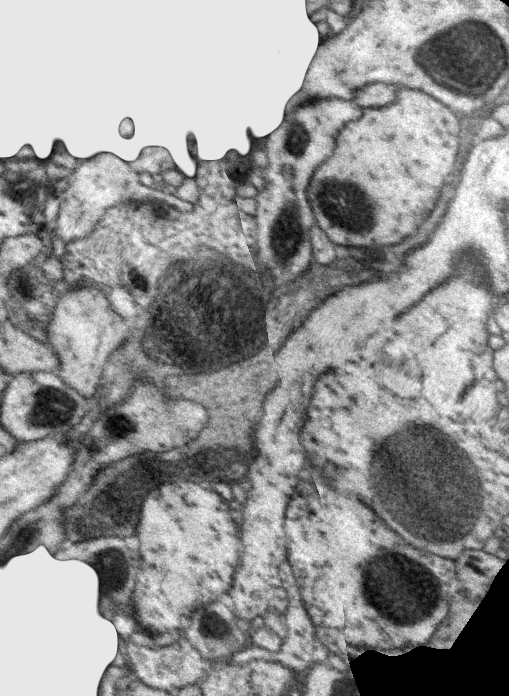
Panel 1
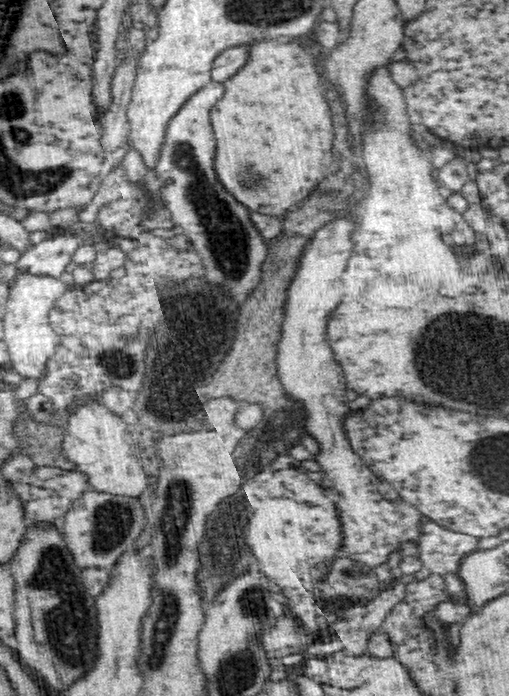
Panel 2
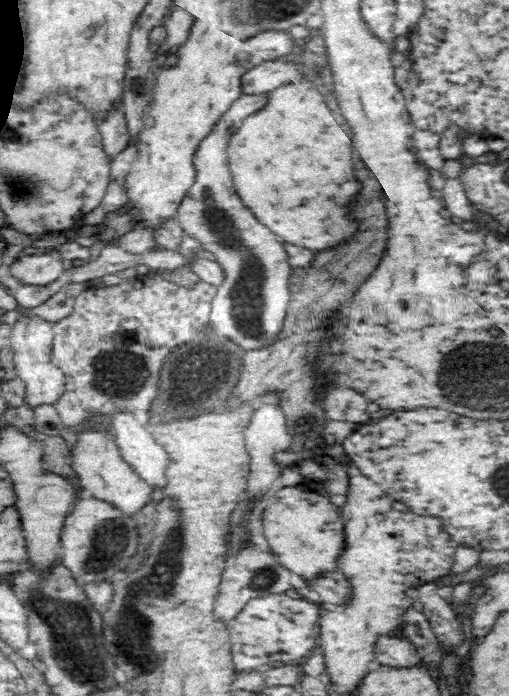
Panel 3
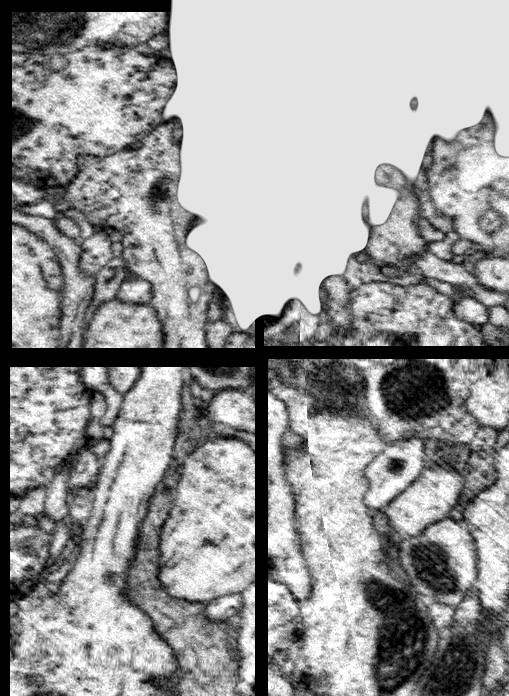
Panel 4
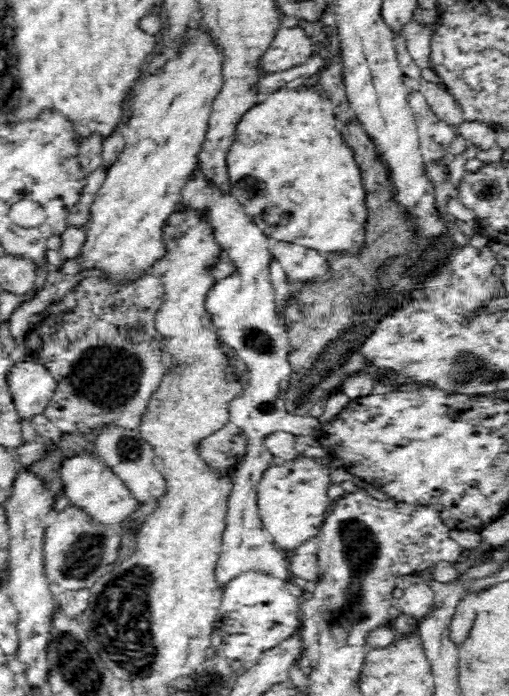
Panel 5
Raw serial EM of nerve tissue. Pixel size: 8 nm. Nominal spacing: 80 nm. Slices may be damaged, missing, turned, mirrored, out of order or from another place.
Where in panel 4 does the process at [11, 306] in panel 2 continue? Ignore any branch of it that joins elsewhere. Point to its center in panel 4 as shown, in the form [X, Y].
[490, 401]

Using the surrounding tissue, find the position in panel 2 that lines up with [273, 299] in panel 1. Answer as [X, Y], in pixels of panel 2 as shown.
[247, 294]

